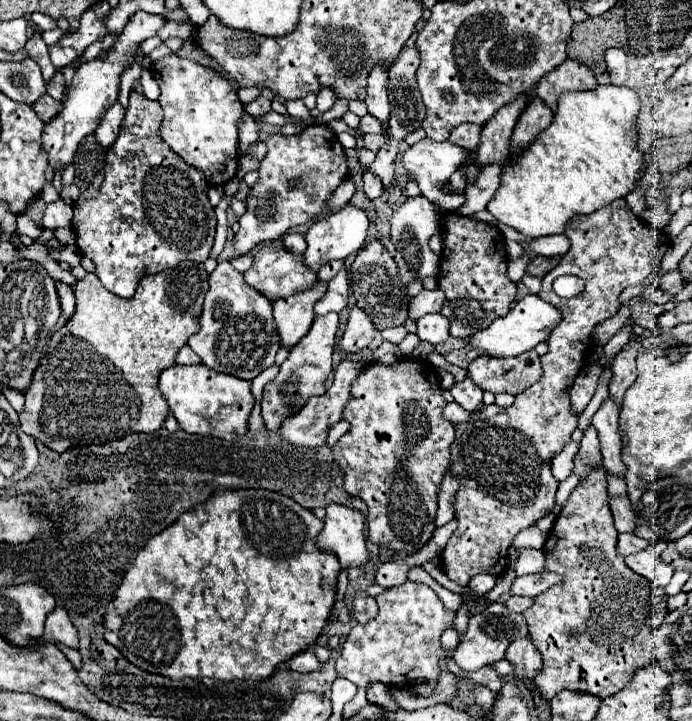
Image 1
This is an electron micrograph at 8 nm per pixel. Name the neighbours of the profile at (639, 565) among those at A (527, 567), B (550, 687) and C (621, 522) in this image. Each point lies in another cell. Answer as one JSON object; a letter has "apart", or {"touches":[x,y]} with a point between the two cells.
{"A":"apart","B":{"touches":[640,574]},"C":"apart"}

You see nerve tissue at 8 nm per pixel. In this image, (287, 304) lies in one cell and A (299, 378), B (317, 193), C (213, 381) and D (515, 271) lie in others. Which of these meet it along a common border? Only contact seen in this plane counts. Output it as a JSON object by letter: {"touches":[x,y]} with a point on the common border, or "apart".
{"A":{"touches":[304,334]},"B":"apart","C":"apart","D":"apart"}

